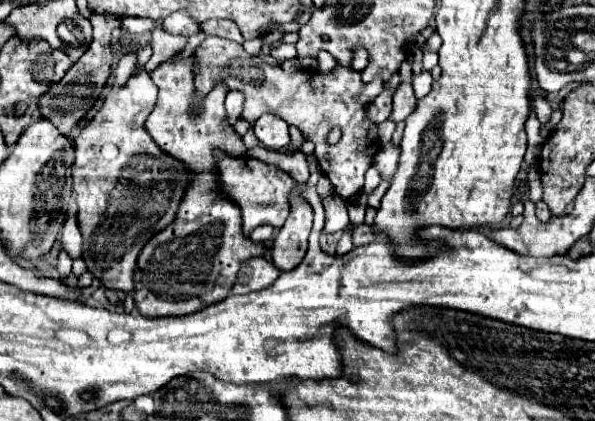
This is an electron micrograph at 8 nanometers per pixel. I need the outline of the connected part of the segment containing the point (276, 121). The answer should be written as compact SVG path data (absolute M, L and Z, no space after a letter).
M263 115L255 121L255 137L261 141L263 147L271 151L279 151L289 145L289 127L283 119L275 115Z

